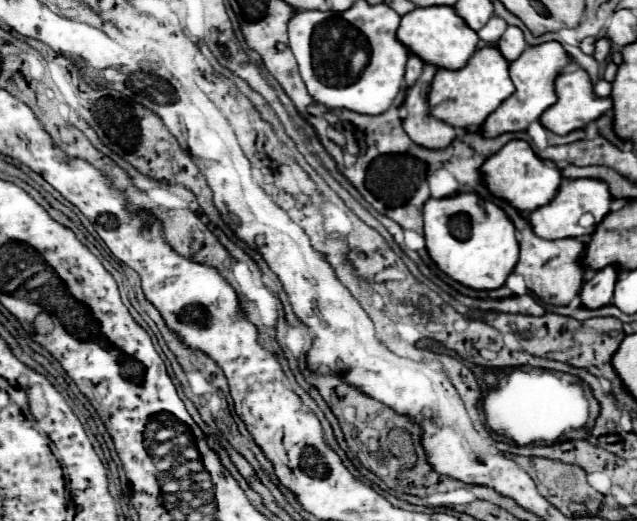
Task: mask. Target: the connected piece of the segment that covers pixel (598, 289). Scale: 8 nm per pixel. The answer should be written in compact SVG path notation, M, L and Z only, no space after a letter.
M612 265L596 271L596 275L590 281L586 281L580 289L582 305L586 309L600 309L608 305L612 301L616 279L618 279L618 271Z

